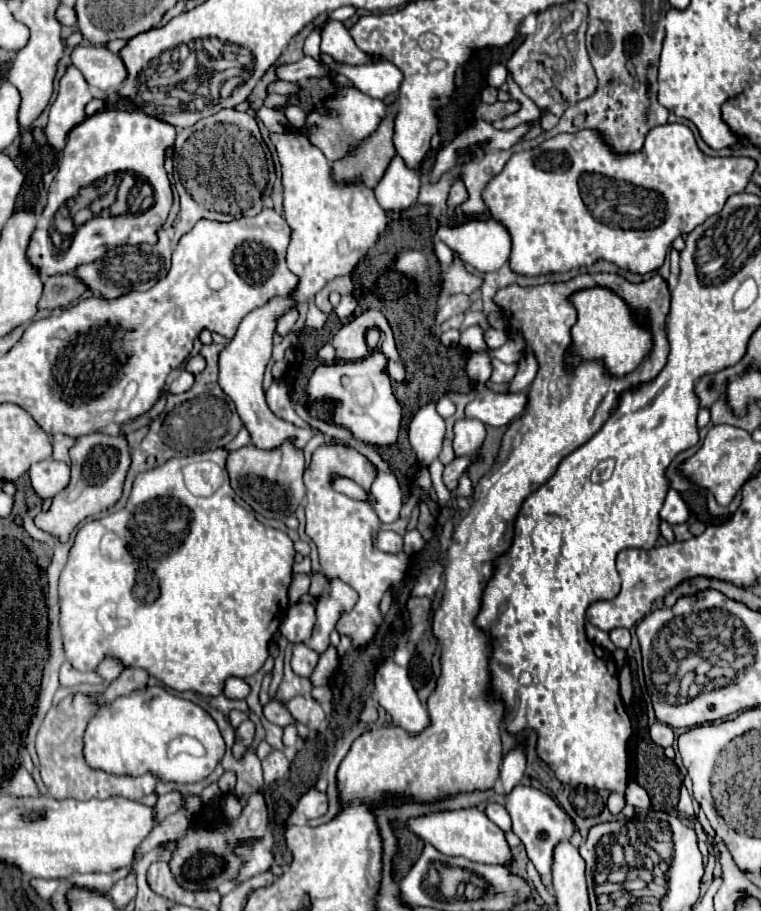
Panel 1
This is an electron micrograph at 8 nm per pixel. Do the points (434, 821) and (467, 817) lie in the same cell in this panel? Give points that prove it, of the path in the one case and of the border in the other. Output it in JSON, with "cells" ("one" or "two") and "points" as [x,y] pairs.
{"cells":"one","points":[[451,823]]}

